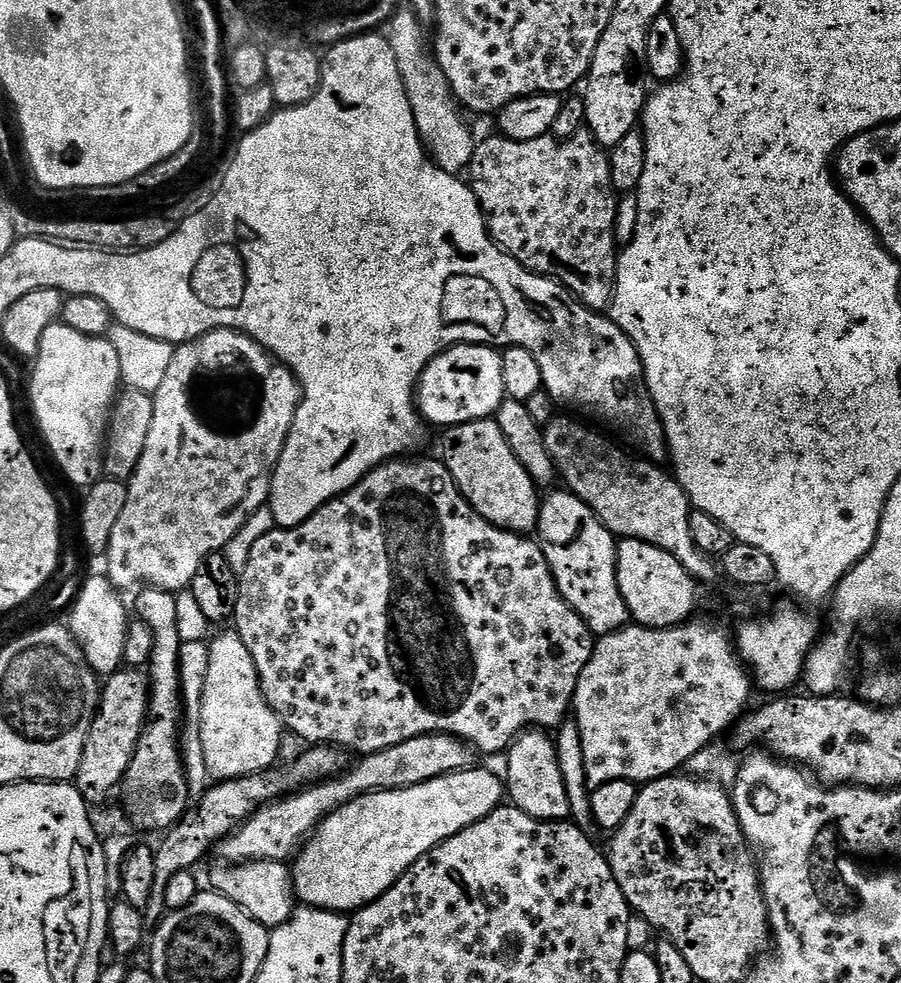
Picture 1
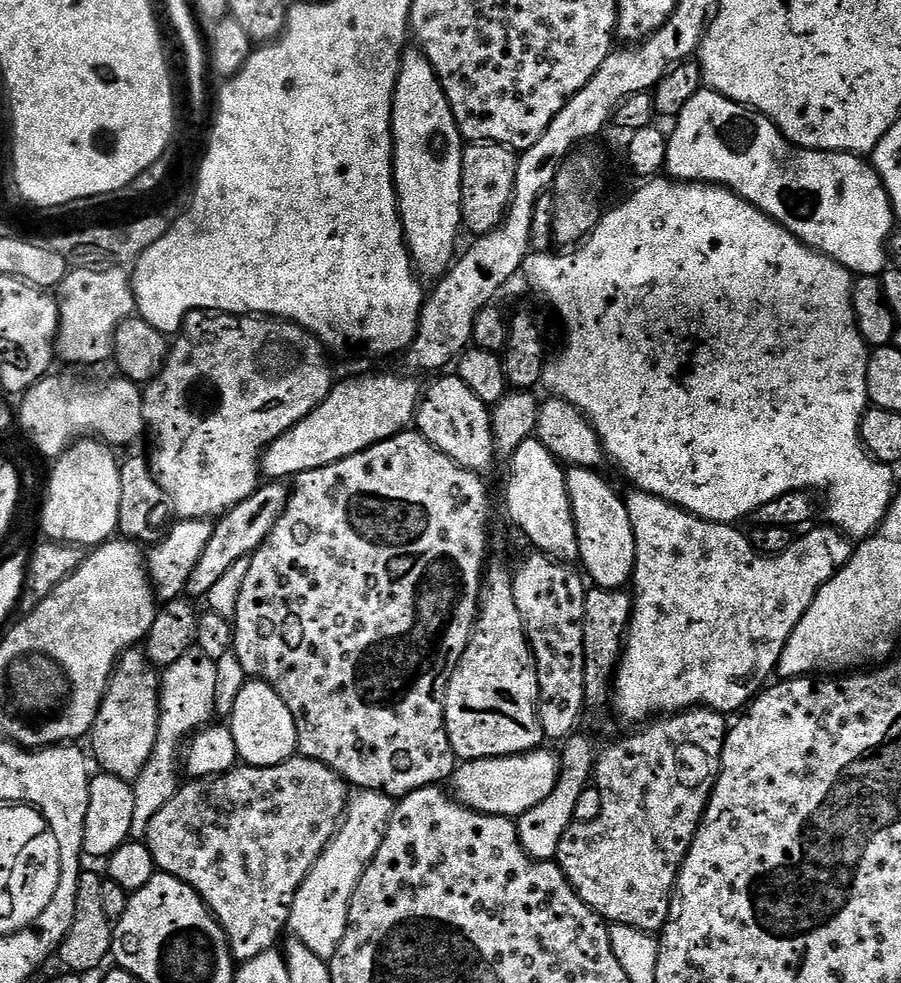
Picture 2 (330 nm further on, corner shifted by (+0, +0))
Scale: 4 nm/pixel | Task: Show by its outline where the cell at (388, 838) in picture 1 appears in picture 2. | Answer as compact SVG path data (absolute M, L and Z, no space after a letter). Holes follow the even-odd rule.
M533 750L518 756L495 756L485 760L466 760L457 767L451 781L456 787L454 796L465 808L485 812L487 816L519 818L538 802L542 802L554 790L560 777L560 761L557 753Z

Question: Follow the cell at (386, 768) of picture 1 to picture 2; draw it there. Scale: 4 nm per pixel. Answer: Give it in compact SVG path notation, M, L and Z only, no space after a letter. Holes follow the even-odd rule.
M299 754L291 756L289 760L278 766L266 766L265 768L237 766L228 772L220 773L219 776L196 778L188 783L176 791L174 798L170 798L170 802L166 802L166 806L162 806L162 810L158 810L158 814L154 814L154 818L150 818L146 837L148 849L159 871L169 872L174 878L186 882L204 899L204 903L208 905L209 910L226 934L233 960L243 962L250 958L258 958L258 954L273 951L277 947L278 941L285 935L290 910L294 906L294 898L298 894L306 874L310 874L314 862L318 862L318 858L324 853L326 846L336 837L340 822L344 819L345 812L348 811L350 803L349 785L330 766Z

